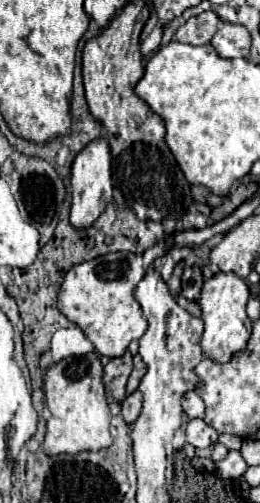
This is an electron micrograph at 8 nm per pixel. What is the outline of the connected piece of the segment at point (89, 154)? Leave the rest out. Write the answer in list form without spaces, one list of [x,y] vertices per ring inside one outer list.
[[[98,137],[90,141],[72,163],[70,171],[70,189],[72,189],[72,211],[70,211],[70,223],[74,227],[90,227],[98,215],[106,209],[106,205],[112,201],[112,157],[110,157],[110,145],[106,137]]]

